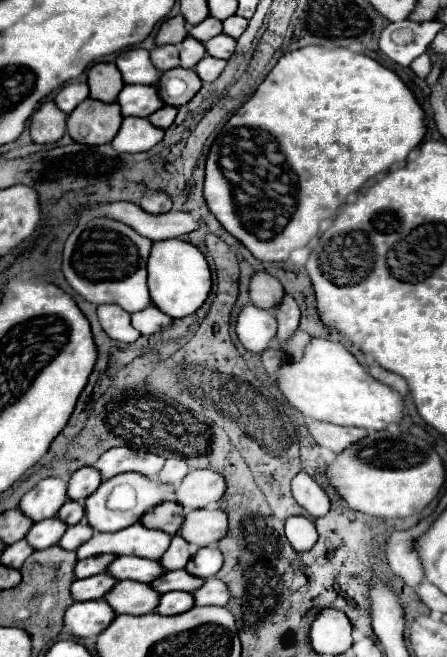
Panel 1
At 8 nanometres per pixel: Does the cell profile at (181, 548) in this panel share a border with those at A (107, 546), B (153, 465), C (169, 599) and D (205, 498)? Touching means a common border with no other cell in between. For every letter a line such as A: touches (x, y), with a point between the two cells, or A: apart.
A: touches (166, 549)
B: apart
C: apart
D: apart

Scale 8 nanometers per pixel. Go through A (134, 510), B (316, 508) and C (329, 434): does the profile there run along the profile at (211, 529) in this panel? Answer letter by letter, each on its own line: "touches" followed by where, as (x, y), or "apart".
A: apart
B: apart
C: apart

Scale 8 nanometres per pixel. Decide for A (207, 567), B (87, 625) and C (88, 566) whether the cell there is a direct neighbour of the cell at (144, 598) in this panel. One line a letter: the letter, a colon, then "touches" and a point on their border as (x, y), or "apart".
A: apart
B: touches (109, 606)
C: apart

